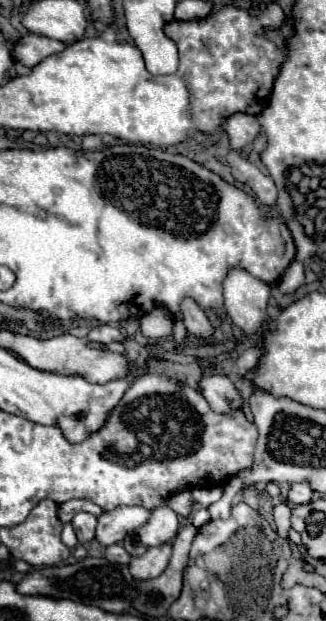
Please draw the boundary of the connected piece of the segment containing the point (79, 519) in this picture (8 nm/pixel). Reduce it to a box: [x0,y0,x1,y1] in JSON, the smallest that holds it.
[73,513,97,543]

